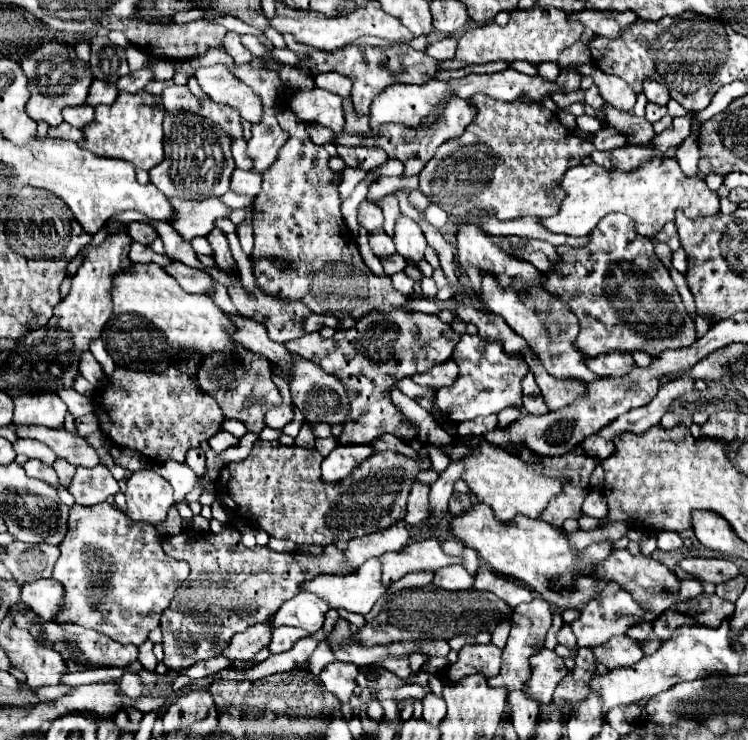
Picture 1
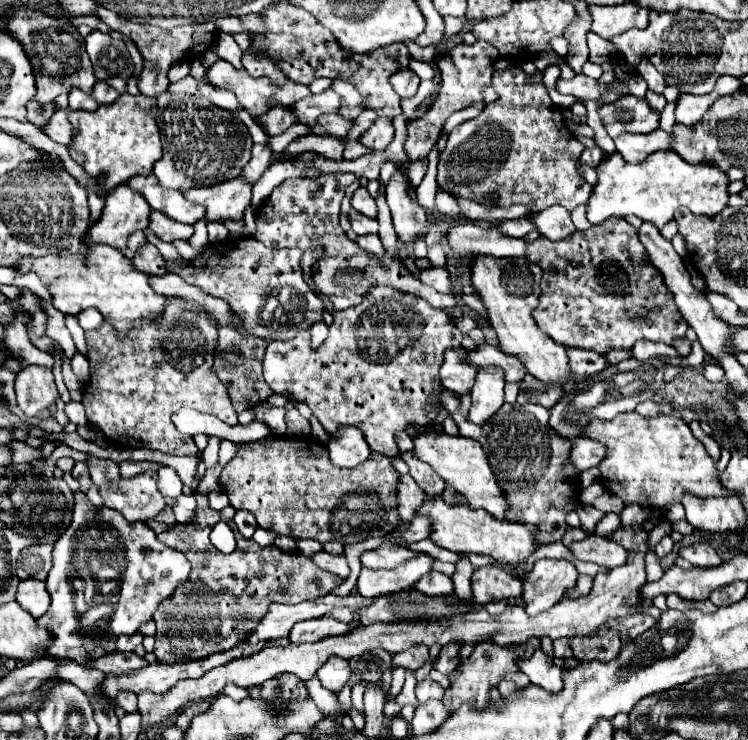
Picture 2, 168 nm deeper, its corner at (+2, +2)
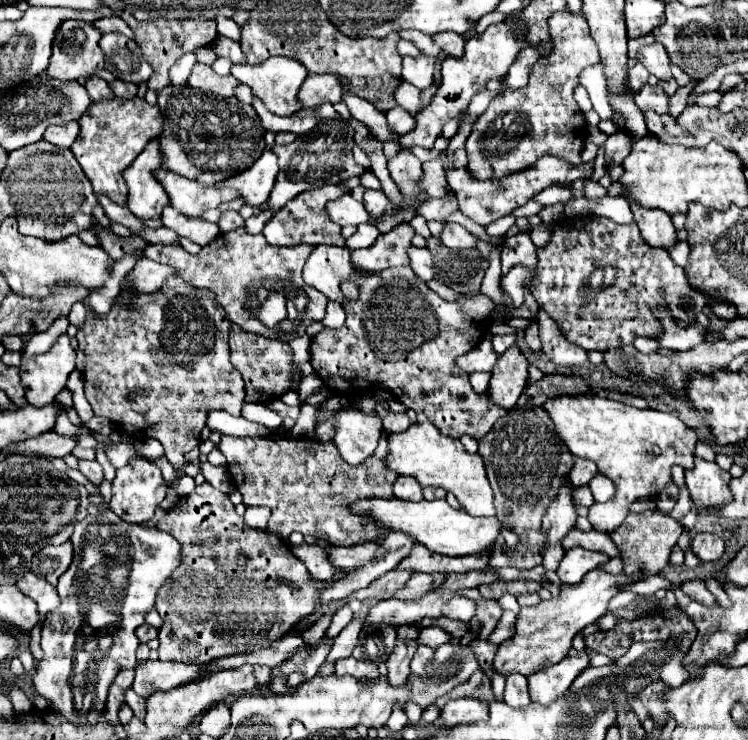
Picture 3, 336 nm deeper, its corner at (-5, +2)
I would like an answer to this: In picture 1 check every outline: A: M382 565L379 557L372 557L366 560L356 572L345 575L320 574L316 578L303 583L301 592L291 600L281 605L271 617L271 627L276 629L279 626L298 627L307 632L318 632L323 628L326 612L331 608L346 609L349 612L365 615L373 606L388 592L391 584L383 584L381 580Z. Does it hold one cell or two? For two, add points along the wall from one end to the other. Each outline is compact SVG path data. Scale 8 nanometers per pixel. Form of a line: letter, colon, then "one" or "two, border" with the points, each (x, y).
A: two, border (301, 591), (315, 593), (331, 607)

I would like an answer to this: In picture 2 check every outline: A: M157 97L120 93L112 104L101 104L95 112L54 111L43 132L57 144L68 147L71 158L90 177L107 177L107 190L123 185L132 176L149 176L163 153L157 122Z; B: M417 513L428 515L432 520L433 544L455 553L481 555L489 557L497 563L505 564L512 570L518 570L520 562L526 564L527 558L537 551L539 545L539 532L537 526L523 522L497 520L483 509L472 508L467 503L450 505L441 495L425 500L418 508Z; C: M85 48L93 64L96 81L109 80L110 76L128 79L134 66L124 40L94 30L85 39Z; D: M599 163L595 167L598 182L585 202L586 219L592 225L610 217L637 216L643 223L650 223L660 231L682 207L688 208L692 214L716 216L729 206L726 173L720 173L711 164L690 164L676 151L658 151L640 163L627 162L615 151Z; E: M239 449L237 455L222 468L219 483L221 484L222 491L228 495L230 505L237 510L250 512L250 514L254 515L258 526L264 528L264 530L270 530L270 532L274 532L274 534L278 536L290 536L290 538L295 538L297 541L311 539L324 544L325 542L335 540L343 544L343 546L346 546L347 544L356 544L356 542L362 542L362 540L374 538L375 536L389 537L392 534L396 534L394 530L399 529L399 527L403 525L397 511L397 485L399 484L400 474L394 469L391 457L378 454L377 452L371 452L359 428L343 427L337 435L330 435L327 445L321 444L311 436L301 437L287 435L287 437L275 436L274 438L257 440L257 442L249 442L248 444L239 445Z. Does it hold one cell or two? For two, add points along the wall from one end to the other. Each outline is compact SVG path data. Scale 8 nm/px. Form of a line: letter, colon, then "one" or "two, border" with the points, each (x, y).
A: two, border (67, 111), (67, 117), (75, 131), (74, 138), (68, 146)
B: one
C: one
D: one
E: two, border (327, 445), (329, 461), (334, 466), (344, 468), (360, 464), (371, 452)

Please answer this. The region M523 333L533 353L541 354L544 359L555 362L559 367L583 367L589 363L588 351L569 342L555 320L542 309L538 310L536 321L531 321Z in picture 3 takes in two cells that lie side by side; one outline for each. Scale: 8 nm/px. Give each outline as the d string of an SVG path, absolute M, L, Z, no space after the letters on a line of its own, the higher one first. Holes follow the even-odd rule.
M538 310L536 322L542 347L541 355L544 359L555 362L559 367L573 365L583 367L589 363L588 351L569 342L559 329L559 325L547 315L547 312Z
M531 321L530 325L524 330L524 339L533 353L541 354L542 347L538 335L538 322Z

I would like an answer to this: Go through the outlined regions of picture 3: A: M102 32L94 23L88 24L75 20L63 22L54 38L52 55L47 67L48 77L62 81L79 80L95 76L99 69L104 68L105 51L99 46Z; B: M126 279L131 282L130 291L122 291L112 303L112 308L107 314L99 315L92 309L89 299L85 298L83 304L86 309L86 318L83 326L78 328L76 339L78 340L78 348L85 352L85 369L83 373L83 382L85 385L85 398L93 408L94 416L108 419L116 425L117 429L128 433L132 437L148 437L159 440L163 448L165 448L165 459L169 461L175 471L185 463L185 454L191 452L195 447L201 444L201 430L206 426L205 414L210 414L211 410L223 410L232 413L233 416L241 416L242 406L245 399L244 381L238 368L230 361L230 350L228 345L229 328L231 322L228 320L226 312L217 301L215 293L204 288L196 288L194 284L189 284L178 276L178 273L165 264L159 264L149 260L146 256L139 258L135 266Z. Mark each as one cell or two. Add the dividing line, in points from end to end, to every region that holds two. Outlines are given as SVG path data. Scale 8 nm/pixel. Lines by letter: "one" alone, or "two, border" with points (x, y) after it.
A: one
B: two, border (177, 275), (169, 276), (154, 291), (148, 293), (137, 292), (132, 289)

